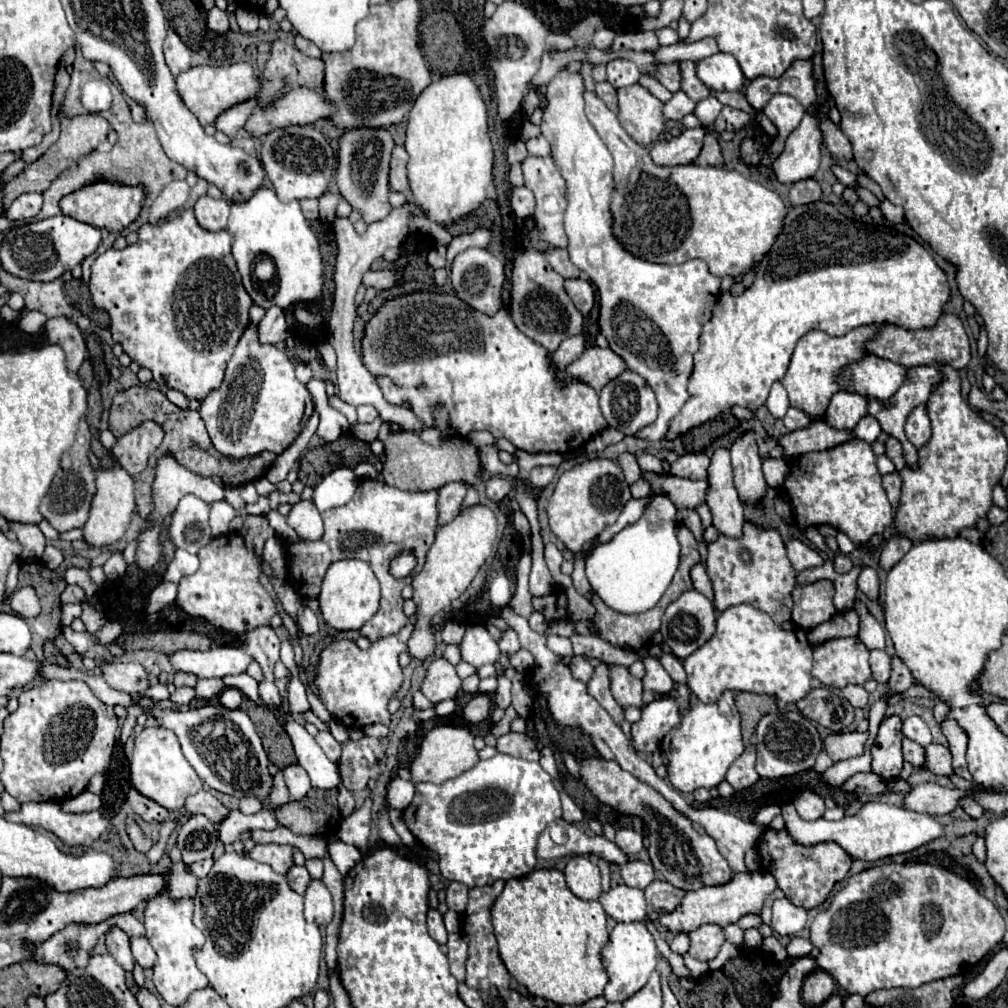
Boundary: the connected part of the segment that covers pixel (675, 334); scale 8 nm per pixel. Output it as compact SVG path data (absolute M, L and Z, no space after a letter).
M560 70L554 80L548 84L546 92L546 108L542 118L542 136L552 144L552 156L556 164L560 166L566 186L568 186L568 208L564 214L564 228L568 236L568 254L572 264L576 264L580 270L584 270L590 276L590 282L594 282L598 296L600 296L600 318L598 326L602 336L608 340L608 348L616 352L628 370L642 376L648 386L656 392L658 400L658 420L650 426L646 426L642 432L638 432L638 438L644 440L660 440L664 438L670 420L680 412L680 408L688 402L688 378L692 374L692 356L698 350L700 332L704 322L708 320L708 314L712 312L718 294L720 294L720 278L712 276L708 272L708 264L704 260L688 260L680 266L670 264L652 264L648 260L640 260L626 252L616 240L612 232L612 212L610 212L610 200L614 192L614 180L612 180L612 156L606 148L606 144L600 140L592 124L588 122L584 114L584 80L578 72L566 72Z

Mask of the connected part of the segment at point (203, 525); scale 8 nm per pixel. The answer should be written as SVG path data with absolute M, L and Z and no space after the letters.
M186 494L176 506L170 526L170 540L174 542L174 546L184 548L192 554L204 548L212 538L208 526L208 514L210 514L210 504L206 504L194 494Z

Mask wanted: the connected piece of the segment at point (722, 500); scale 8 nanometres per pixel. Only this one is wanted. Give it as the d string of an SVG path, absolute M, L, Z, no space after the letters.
M726 448L714 450L706 482L708 482L706 504L712 512L712 524L718 528L720 534L738 538L742 534L744 524L744 504L732 480L730 450Z

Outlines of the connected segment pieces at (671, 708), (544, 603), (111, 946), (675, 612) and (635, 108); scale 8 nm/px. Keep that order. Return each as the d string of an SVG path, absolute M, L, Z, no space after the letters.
M674 684L668 694L642 708L642 718L632 724L630 746L638 752L656 752L668 730L680 726L682 710L690 708L688 684Z
M560 590L550 594L550 596L542 596L542 598L534 598L532 600L534 604L534 610L544 614L544 618L550 622L554 618L566 618L566 606L568 606L568 600L566 600L566 594L562 594Z
M112 926L106 934L106 948L110 952L110 956L124 968L124 970L132 970L134 968L134 958L130 952L130 938L126 936L124 930L120 930L118 926Z
M688 590L684 592L676 602L672 602L662 618L662 636L664 642L670 646L670 650L684 660L686 656L690 656L694 650L698 650L704 642L708 642L712 638L716 630L716 614L714 614L714 606L712 602L700 594L698 590Z
M640 84L618 90L620 112L618 120L632 140L640 146L650 146L664 132L666 118L662 116L662 102L654 98Z

